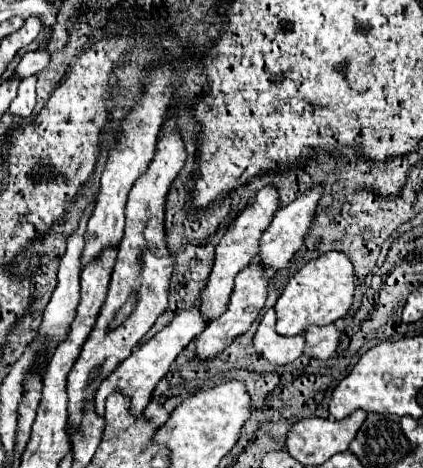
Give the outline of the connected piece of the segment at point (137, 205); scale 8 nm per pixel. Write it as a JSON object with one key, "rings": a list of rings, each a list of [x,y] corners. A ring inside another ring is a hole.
{"rings":[[[170,112],[160,136],[156,140],[156,150],[152,156],[152,162],[148,164],[146,172],[142,176],[138,176],[138,180],[134,182],[130,194],[128,194],[128,202],[126,202],[126,230],[124,230],[124,238],[120,242],[120,250],[118,250],[118,258],[116,258],[116,266],[114,266],[114,274],[112,274],[112,282],[110,282],[110,290],[108,290],[108,298],[106,304],[100,310],[100,316],[96,320],[96,326],[90,334],[90,338],[86,340],[86,344],[82,346],[80,358],[76,360],[72,372],[68,374],[68,396],[70,396],[70,424],[78,426],[80,418],[82,418],[82,406],[84,406],[84,398],[92,398],[96,388],[100,386],[100,382],[124,360],[130,356],[132,348],[142,340],[142,336],[154,326],[156,318],[160,314],[166,312],[168,308],[168,290],[170,290],[170,278],[174,274],[174,264],[176,260],[172,258],[168,246],[166,246],[166,234],[164,234],[164,212],[166,212],[166,196],[168,190],[172,186],[172,182],[176,180],[176,176],[180,174],[180,170],[184,168],[186,162],[186,148],[180,136],[180,130],[176,126],[176,114]],[[130,294],[136,294],[138,306],[134,310],[134,314],[128,316],[128,320],[124,324],[120,324],[116,330],[108,330],[108,322],[112,322],[112,316],[116,316],[116,310],[128,300]],[[100,366],[102,374],[100,378],[96,378],[94,382],[88,382],[88,374]]]}

